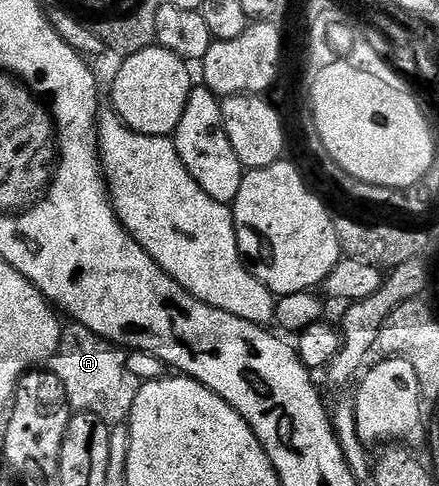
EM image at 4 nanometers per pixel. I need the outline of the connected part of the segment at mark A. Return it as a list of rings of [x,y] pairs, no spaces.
[[[78,325],[64,326],[59,340],[59,352],[53,360],[53,372],[61,379],[67,399],[76,412],[88,411],[109,425],[119,425],[130,416],[133,401],[137,397],[141,382],[127,368],[127,361],[122,350],[116,349],[106,339],[94,335],[89,329]]]

